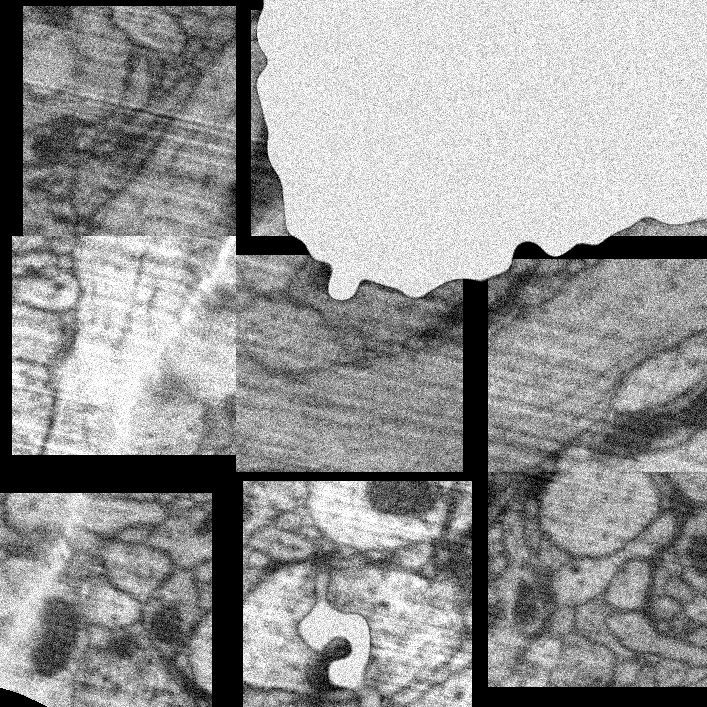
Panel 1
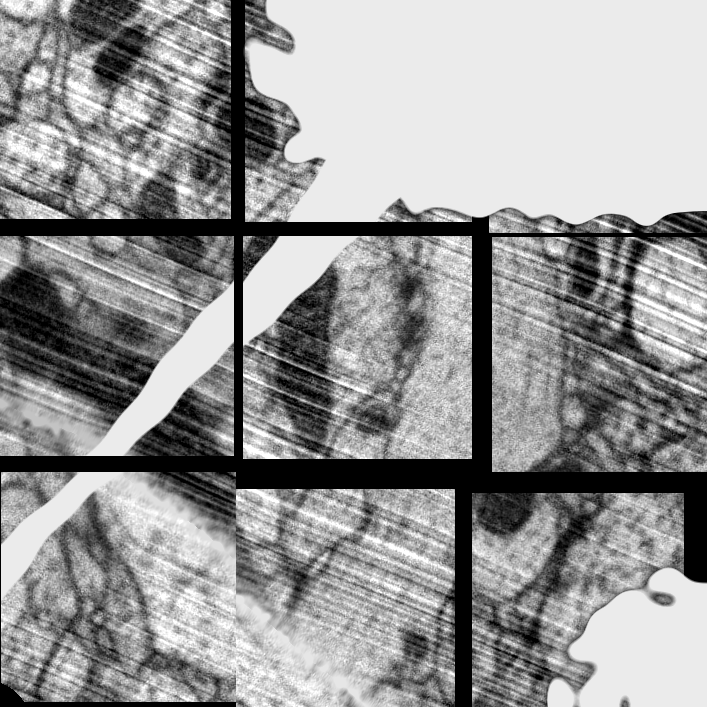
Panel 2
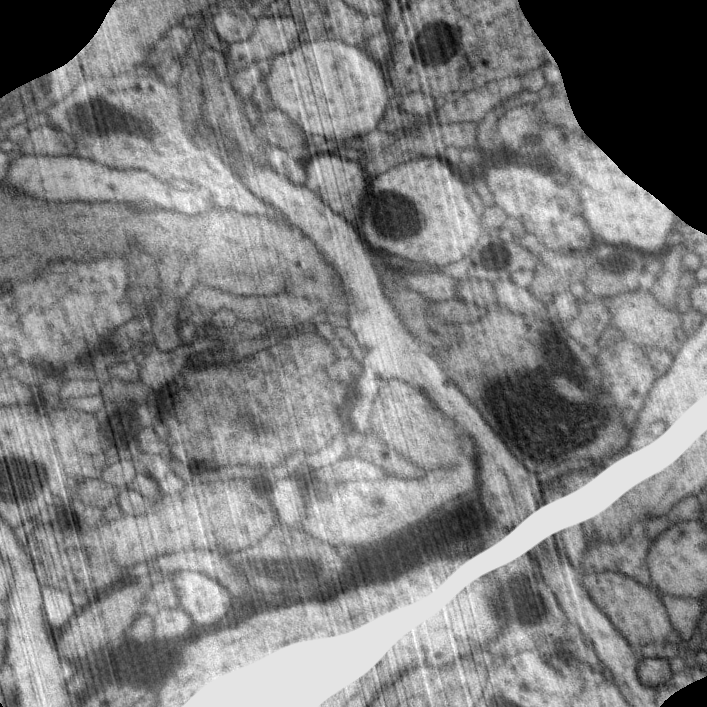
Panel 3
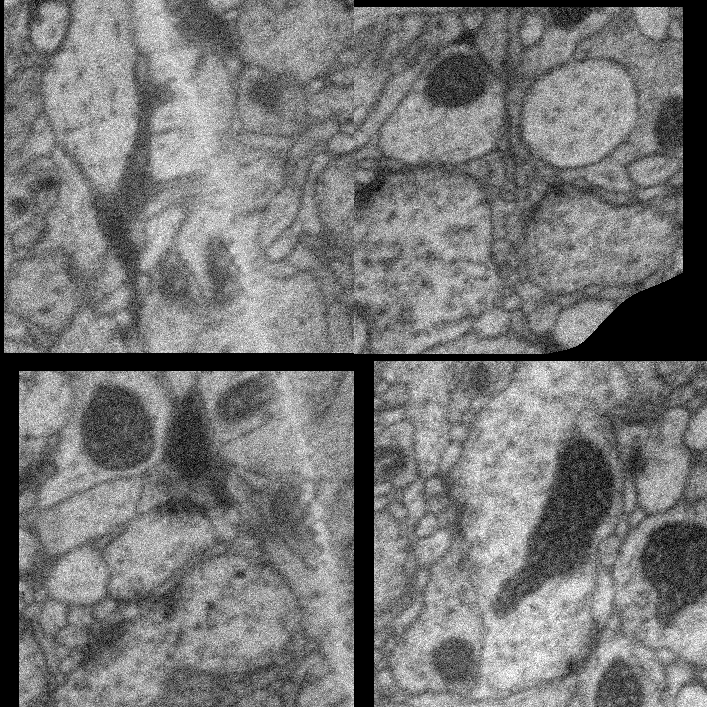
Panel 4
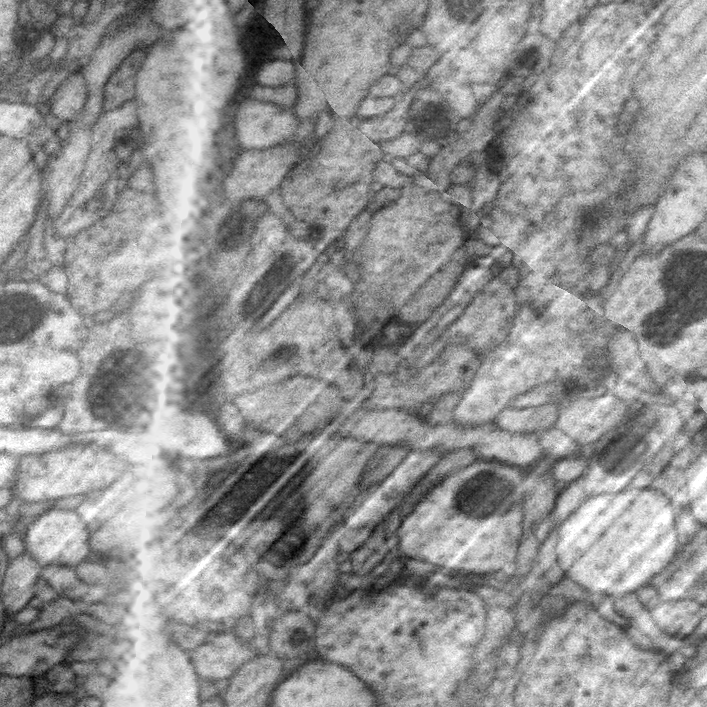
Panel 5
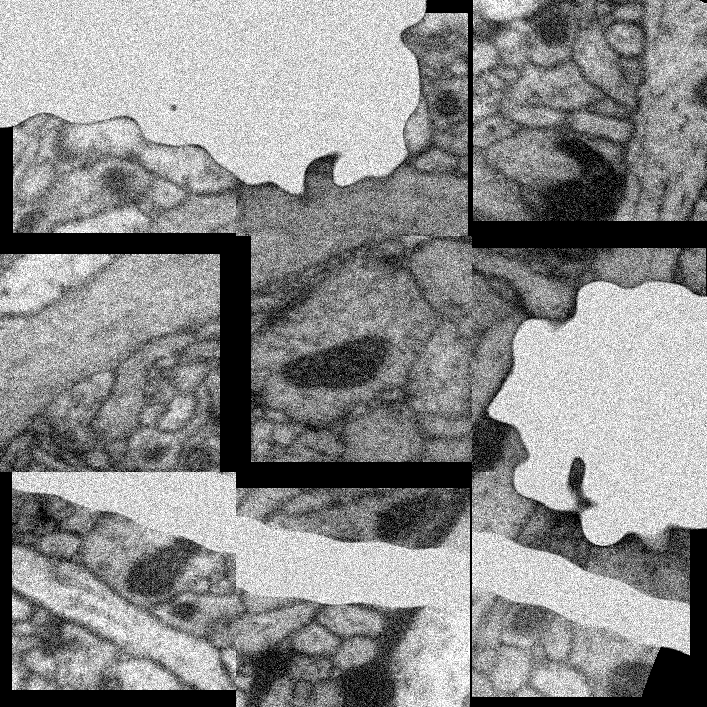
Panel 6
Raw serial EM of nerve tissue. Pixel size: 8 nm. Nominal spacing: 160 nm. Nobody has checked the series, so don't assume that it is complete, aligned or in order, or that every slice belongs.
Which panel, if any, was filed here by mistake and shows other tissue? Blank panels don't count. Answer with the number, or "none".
none

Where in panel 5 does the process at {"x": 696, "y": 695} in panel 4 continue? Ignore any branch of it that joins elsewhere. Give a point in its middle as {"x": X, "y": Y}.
{"x": 705, "y": 478}

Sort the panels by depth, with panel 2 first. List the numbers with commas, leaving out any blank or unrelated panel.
2, 1, 6, 3, 5, 4

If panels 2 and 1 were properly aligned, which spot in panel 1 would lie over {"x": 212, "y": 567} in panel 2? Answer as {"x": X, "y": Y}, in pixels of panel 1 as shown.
{"x": 174, "y": 231}

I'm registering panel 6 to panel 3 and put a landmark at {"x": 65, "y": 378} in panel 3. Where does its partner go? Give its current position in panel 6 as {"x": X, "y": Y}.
{"x": 125, "y": 448}

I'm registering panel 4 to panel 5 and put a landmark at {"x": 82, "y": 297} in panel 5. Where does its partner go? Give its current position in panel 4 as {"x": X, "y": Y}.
{"x": 38, "y": 331}

